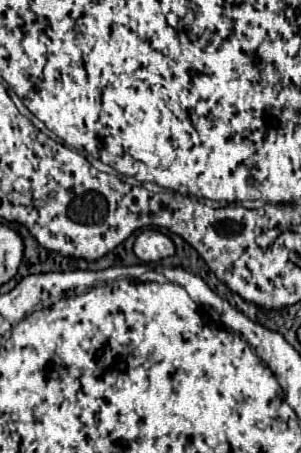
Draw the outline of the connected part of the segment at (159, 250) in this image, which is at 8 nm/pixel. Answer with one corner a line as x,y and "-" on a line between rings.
153,229
143,231
135,239
133,249
135,249
135,255
145,263
157,263
157,261
161,261
165,257
171,257
175,253
173,241
165,233
153,231

